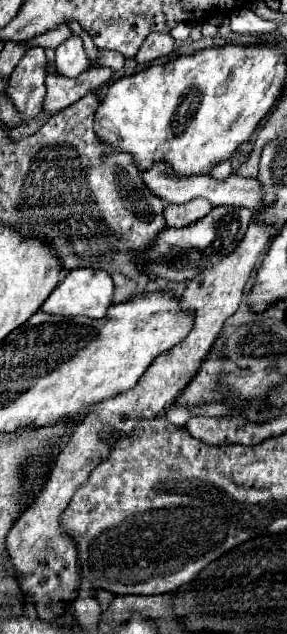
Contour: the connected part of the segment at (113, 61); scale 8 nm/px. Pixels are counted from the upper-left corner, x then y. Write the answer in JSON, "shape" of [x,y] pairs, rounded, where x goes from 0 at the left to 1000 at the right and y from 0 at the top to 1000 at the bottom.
{"shape":[[[348,79],[348,91],[341,91],[348,104],[376,104],[397,114],[411,114],[432,104],[432,88],[418,88],[418,82],[376,82],[376,79]]]}

